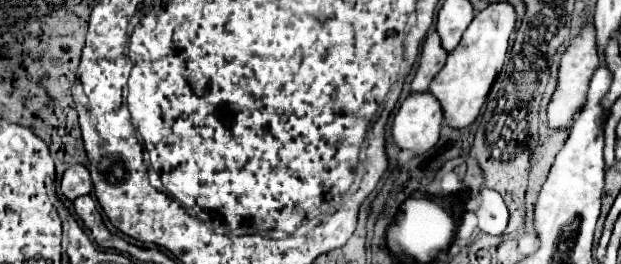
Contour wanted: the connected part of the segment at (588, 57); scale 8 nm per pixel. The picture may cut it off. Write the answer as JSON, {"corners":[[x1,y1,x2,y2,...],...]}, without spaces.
{"corners":[[586,24,582,34,574,38,568,46,568,50,562,56,560,62,560,74,558,74,558,90,552,96,552,102,548,104,548,126,558,128,558,126,570,126,574,114,578,114,584,106,586,100,586,90,588,82,592,78,592,72,598,68,598,54,596,54,596,32,594,24]]}

